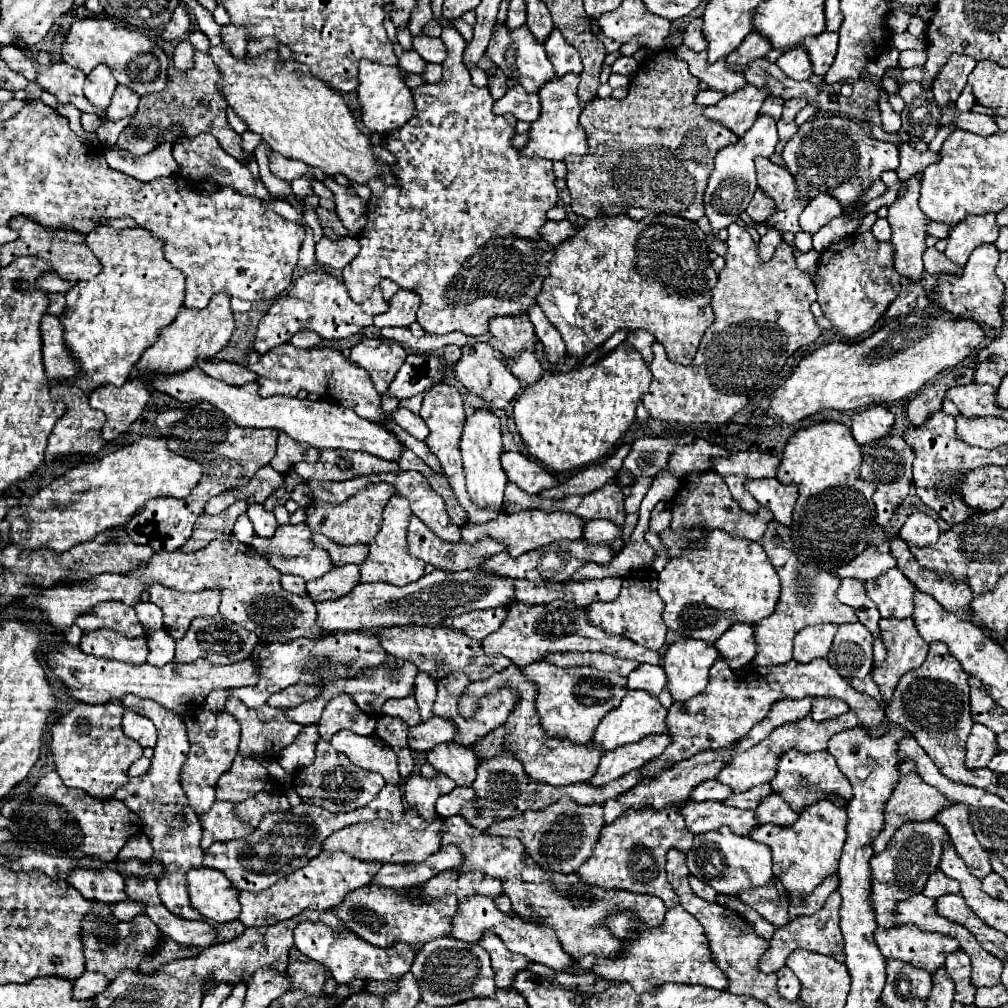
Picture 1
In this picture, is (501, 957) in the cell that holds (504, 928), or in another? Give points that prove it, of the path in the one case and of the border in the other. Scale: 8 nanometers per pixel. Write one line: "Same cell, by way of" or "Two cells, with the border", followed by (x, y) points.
Two cells, with the border (485, 931), (493, 931), (493, 934), (496, 934), (497, 938), (500, 938), (501, 942), (504, 942), (504, 945), (510, 951), (521, 955)

